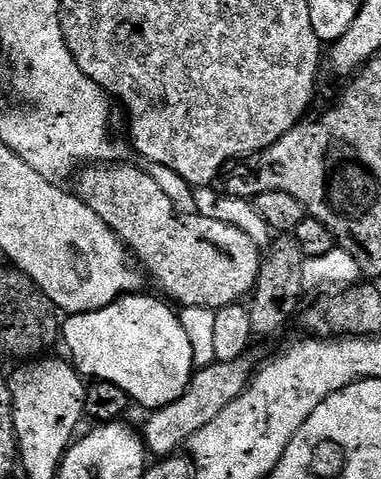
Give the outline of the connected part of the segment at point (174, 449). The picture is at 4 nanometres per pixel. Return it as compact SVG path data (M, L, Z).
M247 359L215 361L204 369L203 366L196 368L181 399L146 414L147 426L141 429L141 436L148 454L159 459L178 454L182 450L179 448L182 445L184 448L191 437L205 427L205 423L213 423L213 419L217 419L217 415L221 415L221 411L225 411L225 407L229 407L229 403L233 403L233 399L240 397L247 388L253 376L249 362Z

